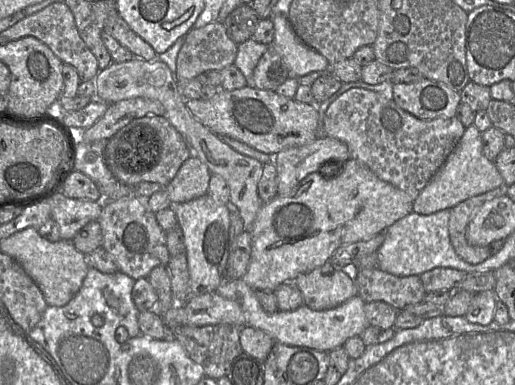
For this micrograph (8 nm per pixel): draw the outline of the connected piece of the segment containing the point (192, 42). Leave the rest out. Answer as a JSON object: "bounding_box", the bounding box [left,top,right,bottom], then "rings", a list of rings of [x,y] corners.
{"bounding_box":[176,21,238,94],"rings":[[[221,21],[192,28],[176,59],[176,84],[182,94],[184,86],[207,71],[221,71],[234,64],[238,45],[227,35]]]}

